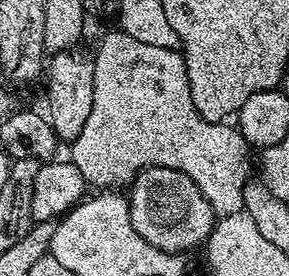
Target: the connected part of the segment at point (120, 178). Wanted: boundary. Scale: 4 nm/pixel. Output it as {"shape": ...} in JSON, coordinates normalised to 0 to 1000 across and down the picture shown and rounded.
{"shape":[[[394,105],[343,156],[343,188],[325,188],[322,225],[329,236],[329,290],[322,293],[322,399],[308,406],[308,438],[294,438],[294,467],[280,467],[280,482],[242,522],[246,562],[242,587],[266,598],[266,612],[280,612],[280,641],[294,641],[294,656],[329,685],[398,685],[408,663],[429,670],[450,667],[481,623],[498,620],[509,605],[567,605],[571,612],[606,612],[626,627],[640,627],[640,641],[654,641],[654,656],[668,656],[668,670],[682,670],[682,685],[696,685],[696,699],[709,714],[709,728],[723,728],[723,743],[744,764],[747,783],[772,783],[799,772],[820,772],[841,761],[841,703],[848,699],[848,670],[862,656],[855,634],[869,620],[869,576],[855,565],[862,525],[841,504],[841,486],[827,478],[824,457],[792,449],[785,438],[727,446],[709,438],[709,424],[696,424],[696,409],[682,409],[682,395],[668,380],[668,351],[654,337],[654,279],[647,275],[647,239],[633,217],[630,181],[571,178],[557,163],[516,163],[502,149],[474,149],[460,134],[446,134],[422,105]]]}

